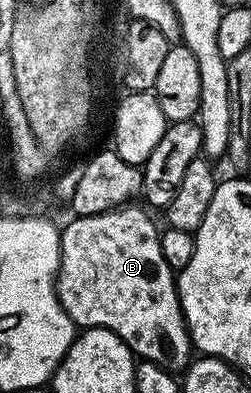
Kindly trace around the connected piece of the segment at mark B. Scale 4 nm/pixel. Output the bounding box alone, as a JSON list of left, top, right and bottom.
[57,203,193,375]

